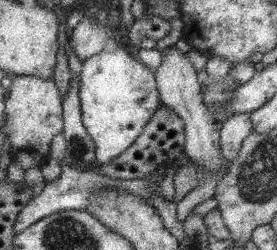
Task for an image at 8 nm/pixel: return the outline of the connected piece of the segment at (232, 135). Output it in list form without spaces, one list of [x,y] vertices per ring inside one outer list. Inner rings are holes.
[[[245,112],[227,118],[219,130],[221,155],[225,163],[231,163],[238,155],[242,143],[253,132],[251,113]]]

